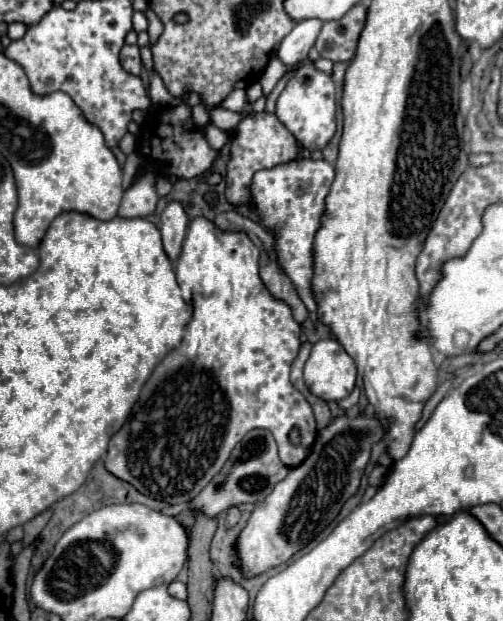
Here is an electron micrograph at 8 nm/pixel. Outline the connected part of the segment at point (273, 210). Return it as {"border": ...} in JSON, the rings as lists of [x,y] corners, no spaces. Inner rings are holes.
{"border":[[[291,161],[273,169],[259,171],[253,179],[251,193],[255,211],[261,215],[263,223],[277,233],[277,253],[279,265],[295,283],[299,297],[311,313],[317,311],[315,293],[311,293],[311,277],[315,265],[315,233],[319,231],[319,221],[325,213],[325,199],[335,179],[335,167],[329,161]]]}

